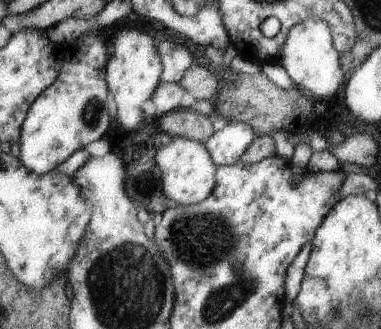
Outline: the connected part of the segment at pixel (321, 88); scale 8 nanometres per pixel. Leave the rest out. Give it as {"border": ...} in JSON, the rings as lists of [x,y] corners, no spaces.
{"border":[[[311,17],[293,26],[275,62],[284,67],[294,86],[300,88],[313,100],[332,96],[346,79],[345,72],[338,61],[338,52],[333,45],[329,24],[316,17]]]}

